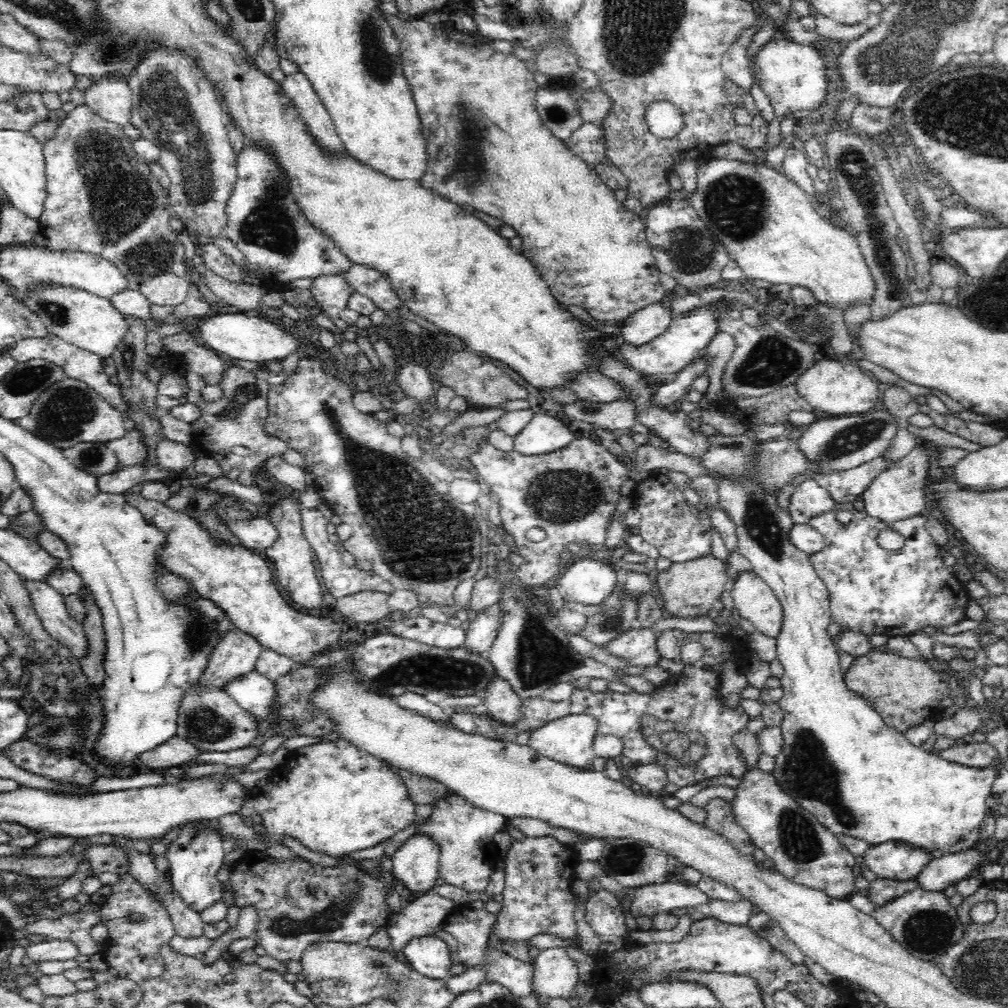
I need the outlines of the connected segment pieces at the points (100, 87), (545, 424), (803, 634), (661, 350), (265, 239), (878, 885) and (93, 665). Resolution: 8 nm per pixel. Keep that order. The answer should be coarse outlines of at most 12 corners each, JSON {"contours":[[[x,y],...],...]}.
{"contours":[[[107,79],[85,92],[96,116],[123,127],[133,105],[129,83]],[[557,410],[534,413],[514,450],[548,454],[575,436]],[[720,480],[783,606],[772,775],[833,833],[978,842],[991,770],[914,747],[847,689],[789,512]],[[734,298],[676,316],[618,356],[655,382],[699,359],[736,310]],[[237,156],[225,237],[264,292],[353,264],[295,207],[271,160]],[[878,878],[863,895],[880,909],[914,889],[913,879]],[[90,587],[79,592],[85,649],[79,665],[92,683],[106,675],[104,617]]]}

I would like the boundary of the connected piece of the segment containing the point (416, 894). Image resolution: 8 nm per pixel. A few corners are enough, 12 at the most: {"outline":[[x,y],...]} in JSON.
{"outline":[[411,836],[393,855],[406,904],[433,892],[438,849]]}

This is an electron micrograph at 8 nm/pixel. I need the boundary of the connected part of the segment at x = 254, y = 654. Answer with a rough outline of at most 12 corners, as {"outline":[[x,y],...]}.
{"outline":[[232,626],[219,635],[199,681],[221,688],[254,672],[263,649]]}

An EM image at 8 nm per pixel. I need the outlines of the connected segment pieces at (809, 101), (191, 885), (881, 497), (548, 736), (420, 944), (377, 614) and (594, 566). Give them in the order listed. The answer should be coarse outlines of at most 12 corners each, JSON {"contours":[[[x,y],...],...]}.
{"contours":[[[779,38],[751,58],[776,114],[814,112],[830,80],[820,52]],[[217,820],[167,837],[172,887],[198,913],[223,901],[226,856]],[[916,446],[861,494],[864,511],[893,524],[922,512],[929,468]],[[568,714],[533,729],[527,743],[555,761],[592,768],[600,721]],[[434,935],[411,939],[401,959],[422,977],[451,976],[450,948]],[[356,592],[337,598],[344,616],[378,626],[392,612],[383,592]],[[585,553],[562,572],[553,594],[597,605],[618,572]]]}

